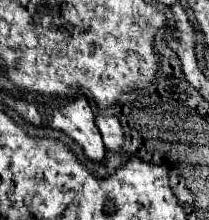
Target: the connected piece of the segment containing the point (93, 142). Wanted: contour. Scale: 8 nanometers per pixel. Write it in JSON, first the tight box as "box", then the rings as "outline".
{"box":[50,95,106,163],"outline":[[[76,95],[72,103],[54,113],[54,121],[50,121],[50,127],[66,133],[72,141],[76,141],[82,147],[86,159],[94,163],[106,161],[106,149],[94,121],[94,113],[84,95]]]}

